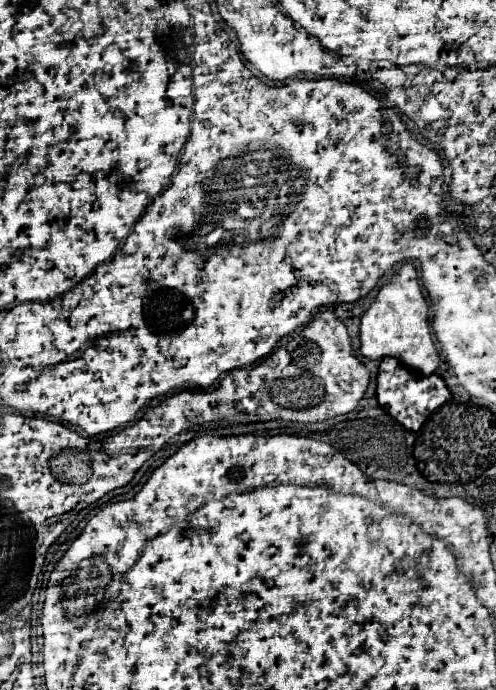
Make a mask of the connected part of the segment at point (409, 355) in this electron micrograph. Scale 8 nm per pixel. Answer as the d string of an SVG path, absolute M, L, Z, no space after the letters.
M407 262L401 266L399 274L395 274L393 280L381 288L375 302L363 314L361 332L359 332L359 340L361 340L359 350L365 358L373 358L373 360L381 360L385 356L397 358L401 360L401 364L409 366L411 370L429 376L439 366L439 354L431 340L431 330L427 320L429 320L429 308L425 296L421 294L417 272L413 264Z

